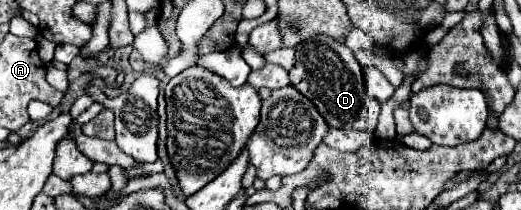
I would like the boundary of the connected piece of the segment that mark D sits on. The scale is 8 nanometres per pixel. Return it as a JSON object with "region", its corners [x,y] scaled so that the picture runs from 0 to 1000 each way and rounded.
{"region":[[[608,167],[605,186],[570,214],[566,262],[570,300],[555,338],[559,405],[608,510],[631,605],[720,624],[731,500],[704,452],[697,319],[666,214],[655,214],[628,167]]]}

